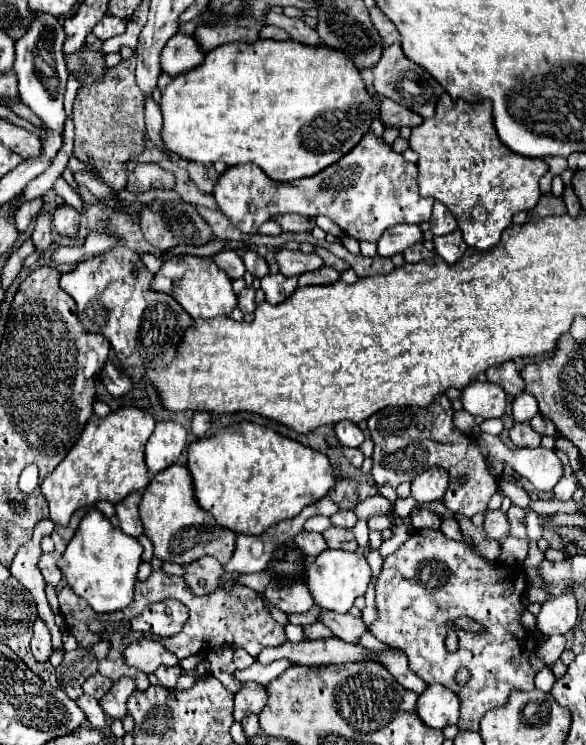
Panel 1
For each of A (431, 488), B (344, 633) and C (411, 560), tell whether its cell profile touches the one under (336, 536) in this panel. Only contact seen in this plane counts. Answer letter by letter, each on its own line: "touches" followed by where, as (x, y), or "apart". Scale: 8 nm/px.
A: apart
B: apart
C: apart

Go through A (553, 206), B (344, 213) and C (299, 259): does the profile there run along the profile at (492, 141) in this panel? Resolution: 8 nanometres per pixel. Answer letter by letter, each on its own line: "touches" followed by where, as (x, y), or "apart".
A: touches (536, 203)
B: touches (418, 187)
C: apart

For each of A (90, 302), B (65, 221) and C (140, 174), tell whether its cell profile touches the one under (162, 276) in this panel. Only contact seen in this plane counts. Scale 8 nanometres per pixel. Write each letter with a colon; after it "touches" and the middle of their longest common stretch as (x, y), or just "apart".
A: touches (171, 297)
B: apart
C: apart

